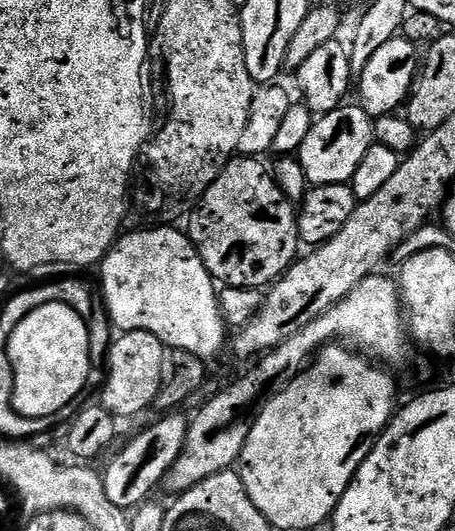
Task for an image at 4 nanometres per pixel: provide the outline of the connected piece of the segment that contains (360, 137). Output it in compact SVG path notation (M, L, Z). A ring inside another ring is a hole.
M345 102L330 112L318 115L307 138L303 138L299 159L310 185L349 184L355 170L359 170L359 162L363 162L363 154L367 154L367 150L375 143L373 120L364 108L353 104Z

